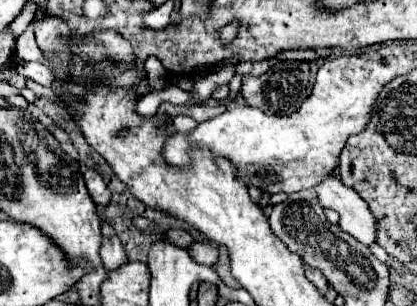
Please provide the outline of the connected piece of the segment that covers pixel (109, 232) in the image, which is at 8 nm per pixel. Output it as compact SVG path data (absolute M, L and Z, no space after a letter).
M103 223L103 245L101 245L101 259L103 259L103 265L107 271L113 271L113 269L119 269L121 265L127 263L127 255L125 255L125 249L119 241L119 237L115 235L113 227L109 223Z

